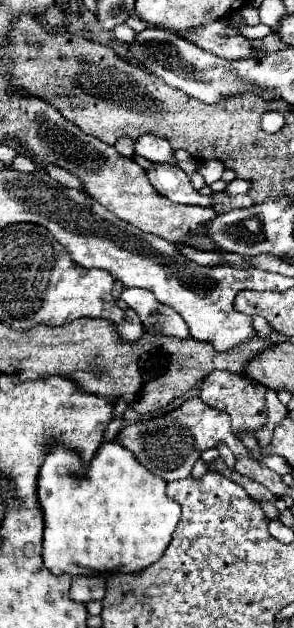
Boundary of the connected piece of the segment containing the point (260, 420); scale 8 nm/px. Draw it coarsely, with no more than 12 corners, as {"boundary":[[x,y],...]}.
{"boundary":[[215,370],[199,398],[229,414],[235,434],[267,420],[263,384]]}

